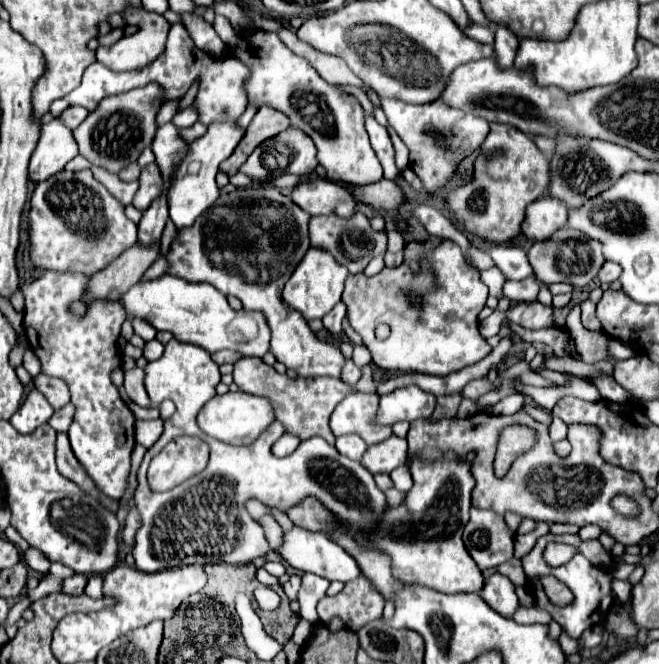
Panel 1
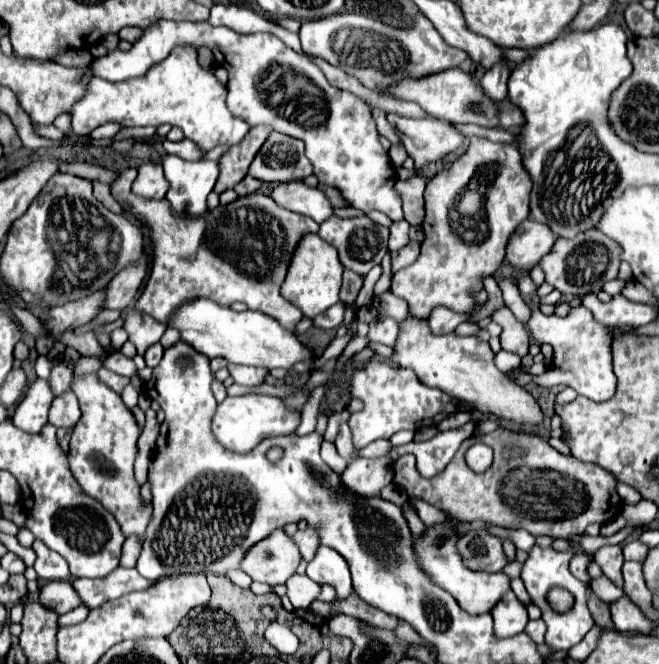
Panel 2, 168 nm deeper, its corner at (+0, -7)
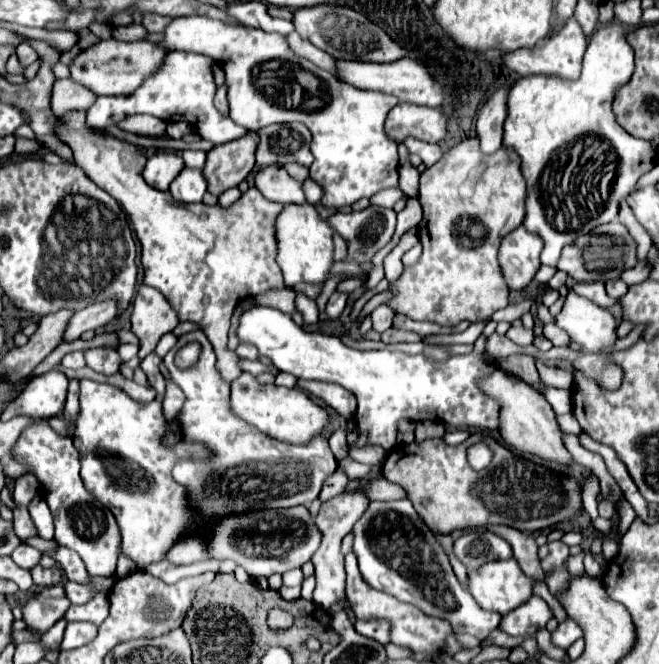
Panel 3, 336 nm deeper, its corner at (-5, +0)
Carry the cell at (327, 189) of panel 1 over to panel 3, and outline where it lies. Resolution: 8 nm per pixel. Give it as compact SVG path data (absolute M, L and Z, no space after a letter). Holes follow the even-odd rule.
M281 166L263 168L257 174L255 184L261 190L261 194L273 202L281 202L281 204L305 204L307 202L303 184L291 178L287 170Z

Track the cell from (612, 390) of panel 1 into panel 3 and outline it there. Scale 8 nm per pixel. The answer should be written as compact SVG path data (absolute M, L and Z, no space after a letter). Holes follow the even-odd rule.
M569 290L563 310L555 316L555 326L565 330L571 338L571 342L577 342L581 346L581 358L575 358L571 362L573 370L581 372L585 378L597 382L603 390L617 390L623 382L623 368L613 362L611 358L611 346L617 342L617 320L615 316L597 304L593 304L587 298L581 298Z

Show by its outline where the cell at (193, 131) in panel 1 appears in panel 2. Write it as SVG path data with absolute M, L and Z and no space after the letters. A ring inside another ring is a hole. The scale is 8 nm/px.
M184 138L180 143L180 158L189 161L200 160L204 153L198 149L198 145L188 138Z

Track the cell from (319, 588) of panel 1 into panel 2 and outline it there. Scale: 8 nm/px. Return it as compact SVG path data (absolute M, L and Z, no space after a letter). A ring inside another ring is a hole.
M292 575L286 583L286 595L294 609L308 609L310 603L320 593L320 585L314 583L308 575Z

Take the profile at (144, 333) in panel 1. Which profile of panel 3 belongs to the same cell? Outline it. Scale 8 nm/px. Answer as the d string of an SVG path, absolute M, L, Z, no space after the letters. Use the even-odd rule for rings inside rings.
M143 284L131 312L131 332L139 338L138 357L143 360L147 354L151 354L159 338L171 332L177 324L179 318L171 310L169 302L165 302L165 296Z

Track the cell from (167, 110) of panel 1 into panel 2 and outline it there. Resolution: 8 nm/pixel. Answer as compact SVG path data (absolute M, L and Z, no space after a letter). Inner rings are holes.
M123 127L113 140L121 141L124 139L146 139L156 133L155 127Z

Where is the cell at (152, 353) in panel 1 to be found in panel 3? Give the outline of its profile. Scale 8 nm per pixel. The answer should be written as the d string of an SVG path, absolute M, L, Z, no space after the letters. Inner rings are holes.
M169 332L169 334L165 334L161 340L159 340L159 344L157 344L157 348L155 348L155 354L159 356L159 358L163 358L173 346L175 346L175 342L177 342L177 338Z

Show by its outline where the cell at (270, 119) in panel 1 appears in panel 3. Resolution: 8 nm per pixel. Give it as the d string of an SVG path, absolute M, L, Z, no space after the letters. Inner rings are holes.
M249 130L245 136L219 144L207 152L205 178L209 182L209 192L219 196L227 188L237 186L255 166L255 150L259 144L259 132Z

